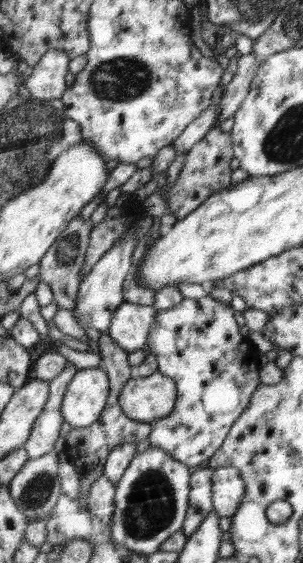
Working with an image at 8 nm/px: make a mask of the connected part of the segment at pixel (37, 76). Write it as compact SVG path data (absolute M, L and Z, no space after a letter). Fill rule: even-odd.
M50 50L46 52L44 58L35 66L29 78L26 79L23 86L23 92L29 94L35 99L41 99L44 101L52 101L54 98L60 98L62 92L67 89L66 80L64 76L68 74L68 55L62 50Z

